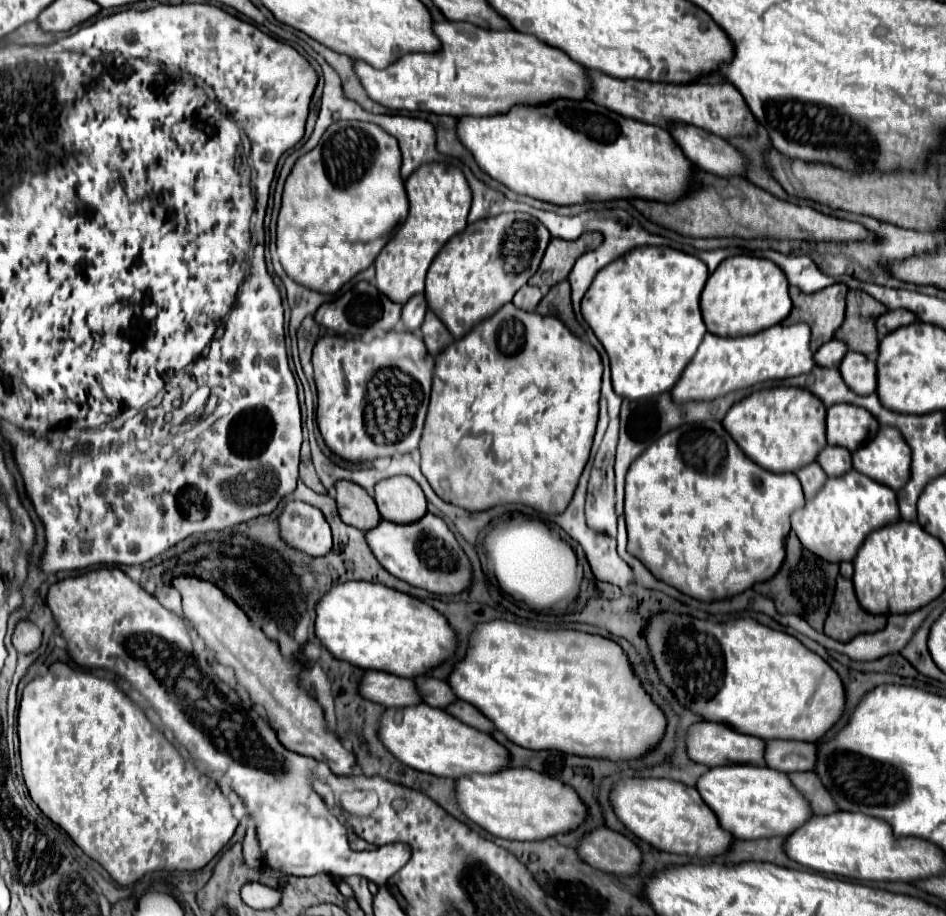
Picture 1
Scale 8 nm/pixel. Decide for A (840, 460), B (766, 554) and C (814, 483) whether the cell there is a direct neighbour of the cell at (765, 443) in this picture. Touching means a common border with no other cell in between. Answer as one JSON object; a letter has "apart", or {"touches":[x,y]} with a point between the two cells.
{"A":{"touches":[819,452]},"B":{"touches":[748,456]},"C":{"touches":[804,465]}}

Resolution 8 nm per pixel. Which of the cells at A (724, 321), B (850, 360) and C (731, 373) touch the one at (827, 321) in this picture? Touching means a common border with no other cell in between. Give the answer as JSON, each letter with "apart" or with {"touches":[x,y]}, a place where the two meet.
{"A":{"touches":[791,304]},"B":"apart","C":{"touches":[810,331]}}

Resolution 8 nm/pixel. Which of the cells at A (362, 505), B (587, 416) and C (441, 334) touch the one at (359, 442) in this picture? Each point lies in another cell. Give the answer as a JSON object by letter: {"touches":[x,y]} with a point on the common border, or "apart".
{"A":"apart","B":{"touches":[431,384]},"C":{"touches":[426,349]}}

